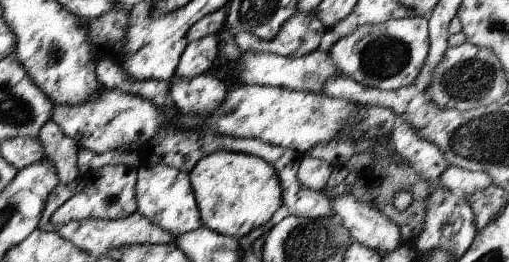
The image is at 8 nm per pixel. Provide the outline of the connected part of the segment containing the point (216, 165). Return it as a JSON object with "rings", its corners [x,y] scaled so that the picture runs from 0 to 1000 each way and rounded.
{"rings":[[[424,573],[393,603],[371,664],[397,855],[430,893],[450,897],[470,916],[487,897],[493,878],[528,847],[540,805],[556,782],[554,710],[542,649],[513,599],[501,592]]]}

